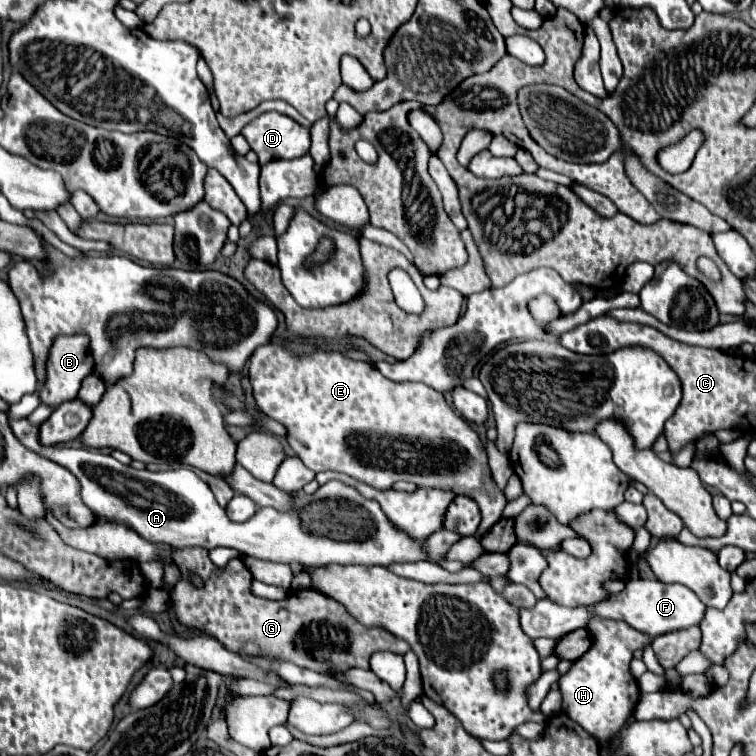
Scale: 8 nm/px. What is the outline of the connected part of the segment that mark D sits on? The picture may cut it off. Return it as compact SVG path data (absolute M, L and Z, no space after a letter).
M275 111L253 119L243 127L241 133L257 153L259 165L265 165L273 159L301 157L301 153L307 153L311 147L309 129Z

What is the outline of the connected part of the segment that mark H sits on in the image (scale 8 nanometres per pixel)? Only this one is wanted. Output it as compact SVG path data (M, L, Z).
M593 621L593 625L587 625L587 629L593 629L593 649L589 649L585 657L577 659L569 673L561 675L559 679L563 713L567 713L599 741L607 741L633 713L639 687L629 671L629 661L633 659L635 649L643 649L649 643L649 637L645 637L645 633L637 633L637 629L621 621Z

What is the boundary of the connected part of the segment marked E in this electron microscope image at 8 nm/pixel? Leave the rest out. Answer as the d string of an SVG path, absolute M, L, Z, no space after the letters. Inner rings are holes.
M277 343L261 345L249 359L249 377L259 409L283 423L289 431L287 443L295 455L313 471L347 473L377 489L391 489L395 481L411 481L417 487L449 489L455 495L473 497L483 513L477 537L483 537L499 519L507 499L497 489L487 463L487 451L469 423L447 405L445 397L423 383L395 383L383 377L375 365L351 361L335 351L297 355Z

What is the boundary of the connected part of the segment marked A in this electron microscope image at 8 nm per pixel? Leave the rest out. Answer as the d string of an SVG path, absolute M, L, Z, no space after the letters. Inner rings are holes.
M27 417L9 421L9 425L13 435L27 449L41 457L49 457L77 477L81 485L81 499L89 505L89 509L129 523L143 539L155 545L169 545L173 549L233 547L243 555L307 569L327 567L333 563L389 567L393 563L427 559L423 543L397 529L381 511L377 501L365 499L357 489L343 485L341 481L329 481L313 495L295 495L289 511L261 507L249 521L235 523L217 505L211 489L191 469L169 469L157 473L137 471L129 465L121 465L111 455L91 449L41 445L39 427L29 423Z

